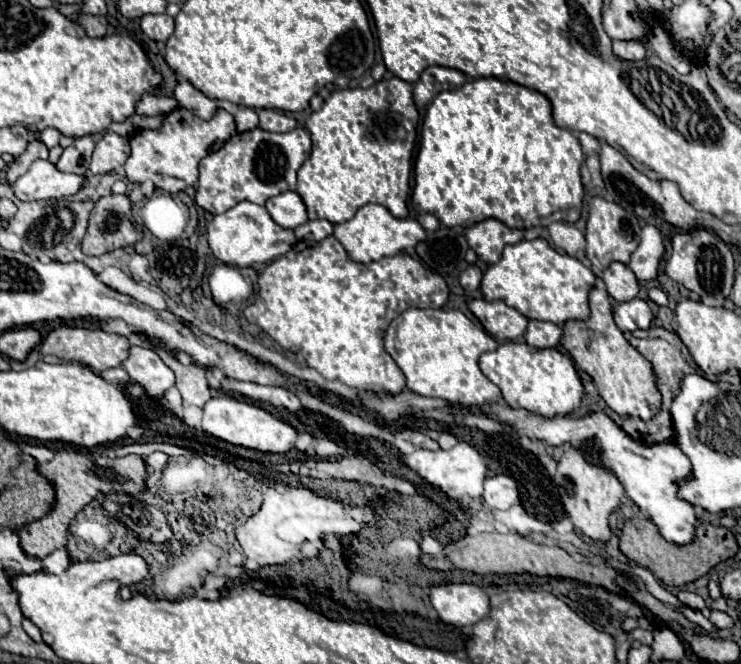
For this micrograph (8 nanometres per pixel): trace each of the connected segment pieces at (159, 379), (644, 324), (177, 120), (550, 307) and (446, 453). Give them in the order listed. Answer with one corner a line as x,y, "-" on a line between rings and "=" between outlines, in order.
131,346
129,358
123,362
123,368
153,398
161,398
163,392
175,384
175,374
151,348
=
633,298
629,302
621,302
615,308
615,324
623,332
633,332
637,328
649,330
651,328
651,320
653,320
653,312
647,306
647,302
641,300
641,298
=
175,108
169,114
163,116
161,128
157,130
139,130
135,136
131,136
129,146
131,154
125,162
125,172
127,180
141,184
145,180
151,180
151,174
163,174
163,176
173,176
185,180
185,184
195,184
199,178
197,164
201,158
205,158
209,152
215,152
229,140
229,136
235,134
235,120
233,116
217,108
211,120
201,120
193,112
185,108
=
521,240
519,244
507,246
503,250
503,256
497,264
489,266
481,280
481,290
487,300
503,300
507,306
515,308
527,318
537,320
549,320
559,326
563,326
567,320
587,320
589,318
589,292
595,288
597,276
591,272
591,268
583,266
577,258
569,254
561,254
549,246
547,240
=
457,442
453,448
449,450
417,450
409,456
405,456
405,462
411,470
415,470
421,478
425,478
429,484
441,488
449,498
455,498
462,504
467,503
467,507
481,511
484,507
484,499
479,498
483,492
483,483
487,476
487,466
483,456
467,442

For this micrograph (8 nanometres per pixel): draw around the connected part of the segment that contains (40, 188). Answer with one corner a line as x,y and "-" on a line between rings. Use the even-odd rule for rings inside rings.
35,160
27,174
15,184
13,192
19,200
49,200
77,194
85,184
85,176
57,170
49,160

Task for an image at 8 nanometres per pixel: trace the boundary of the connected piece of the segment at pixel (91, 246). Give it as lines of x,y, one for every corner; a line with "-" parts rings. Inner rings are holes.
111,194
99,198
91,212
87,234
81,248
87,256
101,256
105,252
133,246
141,240
133,222
127,218
131,212
131,200
123,194

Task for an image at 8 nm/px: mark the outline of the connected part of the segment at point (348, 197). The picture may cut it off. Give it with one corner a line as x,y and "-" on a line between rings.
401,78
375,82
367,90
363,88
335,90
325,100
323,108
309,116
305,126
311,134
313,150
309,154
309,160
303,162
303,166
297,172
299,176
297,194
303,198
311,220
325,218
333,224
347,222
355,216
355,212
361,206
369,202
385,206
395,218
407,218
411,156
417,140
417,122
419,122
419,112
415,108
411,90
413,86

